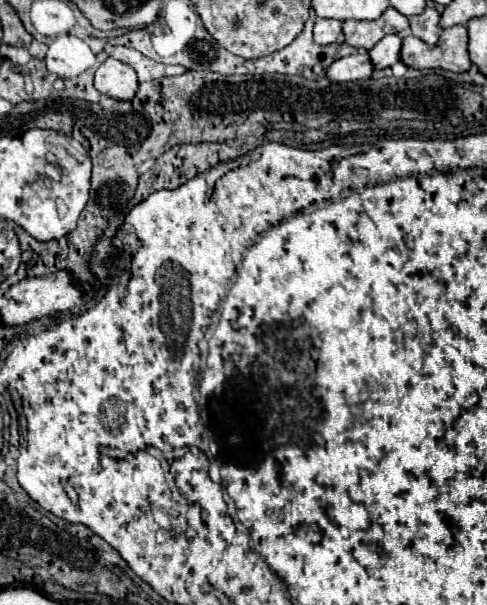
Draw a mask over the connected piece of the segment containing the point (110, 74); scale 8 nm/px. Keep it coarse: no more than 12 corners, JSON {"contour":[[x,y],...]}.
{"contour":[[108,57],[96,69],[100,93],[120,101],[138,91],[136,71]]}

